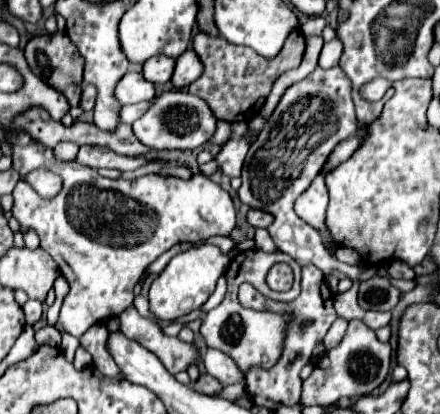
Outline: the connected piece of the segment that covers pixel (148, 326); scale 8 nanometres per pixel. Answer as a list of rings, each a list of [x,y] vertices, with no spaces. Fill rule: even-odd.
[[[130,306],[126,312],[120,314],[120,322],[122,334],[130,340],[136,340],[146,350],[154,352],[164,364],[164,368],[170,370],[170,374],[178,374],[180,370],[186,370],[190,364],[198,362],[196,344],[186,344],[178,338],[166,336],[160,324],[140,316],[134,306]]]

